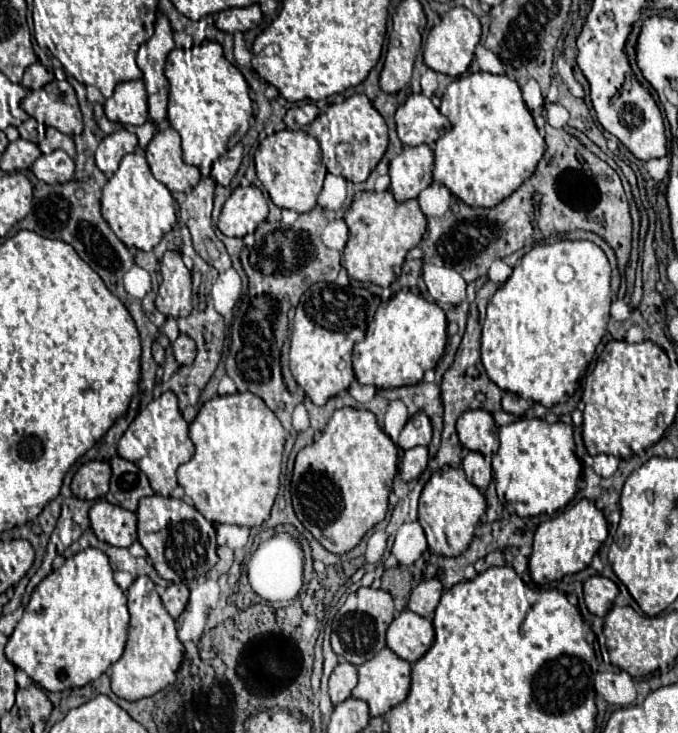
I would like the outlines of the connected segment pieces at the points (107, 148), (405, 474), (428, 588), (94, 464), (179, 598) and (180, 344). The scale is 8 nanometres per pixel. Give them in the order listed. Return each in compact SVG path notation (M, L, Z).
M127 129L115 131L99 143L95 151L95 163L107 177L111 177L117 171L123 155L133 153L135 149L137 149L137 137L133 133L129 133Z
M427 447L407 449L405 455L403 455L403 459L401 459L401 477L405 481L417 479L425 471L427 461L429 461L429 449Z
M427 579L427 581L421 581L413 593L411 593L411 599L409 599L409 609L415 611L417 615L425 617L425 619L431 619L433 617L433 611L441 599L441 593L443 593L443 587L437 579Z
M93 459L83 463L71 483L71 491L75 497L81 499L97 499L103 497L109 491L109 479L111 479L111 465L103 459Z
M171 583L165 593L161 595L163 599L163 605L167 609L167 613L177 619L181 615L181 611L185 609L187 605L187 599L189 599L189 589L183 585L183 583Z
M179 335L175 341L173 341L173 355L177 359L179 365L191 365L195 361L195 341L187 335Z

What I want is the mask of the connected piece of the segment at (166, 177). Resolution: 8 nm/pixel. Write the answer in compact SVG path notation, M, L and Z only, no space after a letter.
M173 127L159 131L147 145L145 157L153 171L153 177L161 181L171 193L191 191L199 179L201 171L183 161L181 137Z

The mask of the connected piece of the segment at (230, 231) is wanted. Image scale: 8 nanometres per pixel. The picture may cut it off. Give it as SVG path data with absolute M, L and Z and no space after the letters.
M237 187L225 201L219 217L219 231L227 237L245 237L267 219L267 201L257 187Z

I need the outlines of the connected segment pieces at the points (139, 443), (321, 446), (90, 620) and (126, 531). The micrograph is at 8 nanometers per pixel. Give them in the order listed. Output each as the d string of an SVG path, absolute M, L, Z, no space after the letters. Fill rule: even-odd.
M163 393L159 399L153 399L141 413L135 417L135 421L129 425L129 429L123 433L123 437L117 443L117 455L135 463L149 479L151 489L163 497L169 497L177 487L177 469L187 463L193 455L195 447L187 433L187 423L183 421L177 397L173 393Z
M349 407L337 409L329 419L321 439L297 453L291 477L291 499L297 519L327 551L335 555L349 553L369 529L385 519L389 509L387 497L391 491L391 483L397 475L397 459L399 457L395 443L389 439L389 435L383 433L371 411L359 411Z
M85 549L65 559L31 595L9 643L7 659L45 691L83 687L119 661L127 641L127 597L113 581L109 559L99 549Z
M99 499L89 511L89 519L99 541L113 547L131 547L137 541L137 517L119 505L109 505L109 501Z

